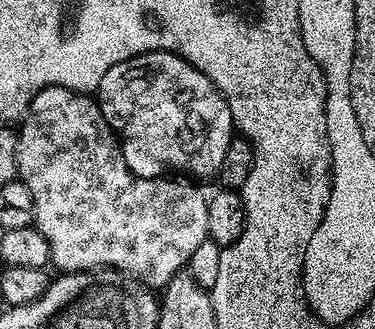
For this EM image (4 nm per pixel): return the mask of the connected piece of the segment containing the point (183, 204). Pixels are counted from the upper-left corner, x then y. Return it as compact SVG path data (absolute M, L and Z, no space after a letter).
M47 87L42 89L36 96L32 98L32 107L27 115L24 116L23 122L19 127L19 134L17 136L17 176L16 178L20 180L23 185L30 190L31 197L34 201L33 209L33 223L36 226L38 235L43 236L47 241L49 246L49 259L51 263L54 263L58 268L58 272L64 273L67 271L95 271L98 269L112 269L114 271L123 271L126 275L130 277L136 277L145 284L146 287L150 289L164 289L168 285L168 281L165 280L167 277L167 269L173 268L173 261L175 261L175 253L187 253L187 245L189 245L189 225L193 225L193 185L190 180L187 181L185 177L173 177L173 185L171 185L171 195L169 195L169 177L158 177L155 179L148 179L147 177L137 177L135 173L131 173L131 169L127 165L127 161L123 157L121 152L121 145L116 135L109 127L109 122L103 117L101 108L97 106L96 102L88 94L82 93L80 91L73 91L70 87Z

